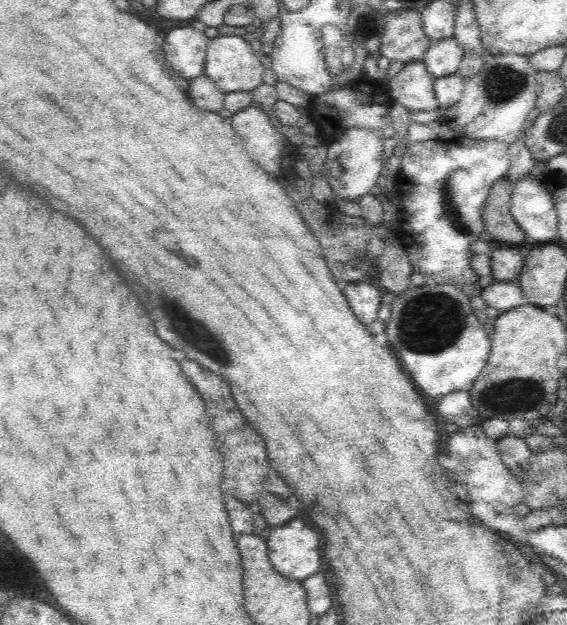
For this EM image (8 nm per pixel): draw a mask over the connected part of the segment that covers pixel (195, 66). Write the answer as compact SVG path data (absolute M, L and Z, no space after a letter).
M179 27L167 33L161 47L171 69L186 80L192 80L203 74L209 42L209 33Z

